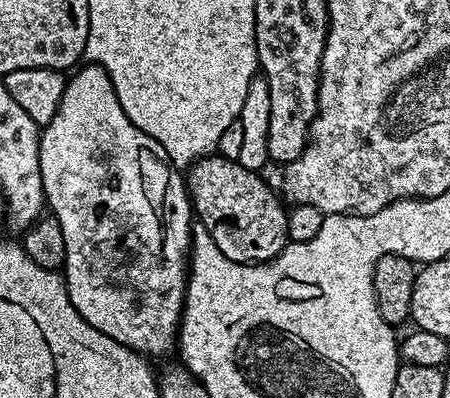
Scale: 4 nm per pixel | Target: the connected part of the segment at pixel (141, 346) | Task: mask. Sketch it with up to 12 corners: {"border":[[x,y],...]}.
{"border":[[106,71],[40,132],[66,289],[131,353],[173,353],[192,205]]}

